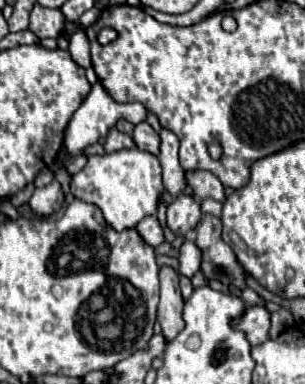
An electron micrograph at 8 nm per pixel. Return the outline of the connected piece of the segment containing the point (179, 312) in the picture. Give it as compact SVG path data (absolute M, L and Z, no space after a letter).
M163 266L159 270L161 280L161 300L157 308L157 322L161 324L161 332L167 342L183 330L183 296L179 292L179 274L173 268Z

